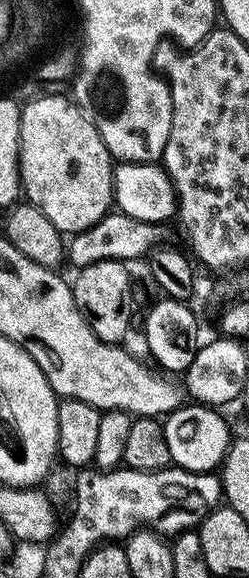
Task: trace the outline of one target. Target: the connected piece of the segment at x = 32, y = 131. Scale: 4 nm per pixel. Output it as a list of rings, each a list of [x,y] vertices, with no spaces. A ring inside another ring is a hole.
[[[47,95],[24,103],[19,117],[19,175],[24,197],[42,210],[60,233],[78,234],[110,213],[114,205],[115,162],[96,126],[74,101],[63,95]]]

